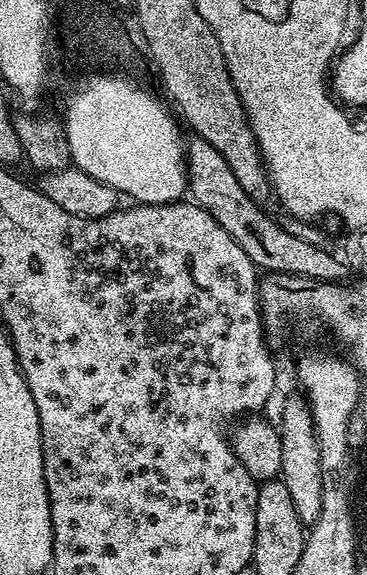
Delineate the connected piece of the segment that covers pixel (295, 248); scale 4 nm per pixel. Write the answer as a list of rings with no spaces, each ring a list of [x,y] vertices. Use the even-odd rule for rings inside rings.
[[[193,136],[186,145],[186,164],[188,166],[187,192],[191,200],[201,205],[246,255],[256,264],[257,270],[268,273],[290,273],[308,277],[311,281],[343,282],[350,270],[339,256],[335,257],[332,249],[314,247],[314,243],[305,243],[302,239],[290,235],[290,231],[282,231],[279,220],[264,210],[257,202],[242,191],[242,183],[234,179],[234,171],[230,171],[230,163],[218,155],[218,151],[206,139]]]

